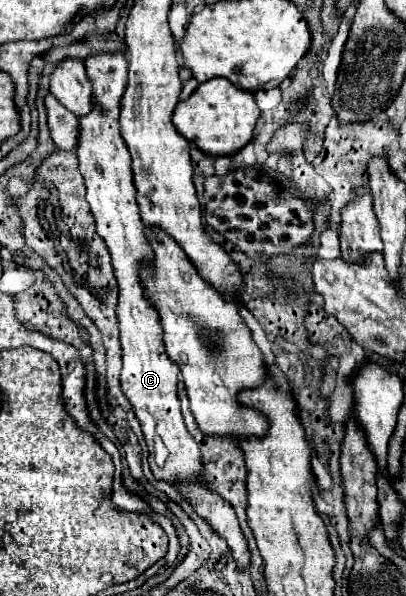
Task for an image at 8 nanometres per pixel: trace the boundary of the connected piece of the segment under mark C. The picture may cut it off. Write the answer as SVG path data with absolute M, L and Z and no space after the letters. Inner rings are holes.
M125 53L89 57L89 65L85 65L85 69L93 83L93 99L97 101L97 107L89 115L79 119L81 141L77 145L77 157L79 157L81 175L87 185L87 201L97 221L97 233L103 237L111 253L111 265L119 283L117 317L119 317L121 347L123 347L121 387L127 399L131 401L137 419L141 421L143 435L151 451L149 465L153 475L157 479L167 479L175 483L177 489L181 489L187 495L189 503L197 509L197 513L209 521L209 525L217 531L219 537L227 541L239 569L245 569L249 563L249 547L245 535L239 529L239 521L235 517L233 507L223 497L217 497L217 493L205 489L205 485L197 481L197 477L201 475L201 453L199 453L199 445L187 433L179 409L179 397L177 397L179 367L177 363L169 361L169 357L165 355L161 319L153 303L145 297L145 287L141 281L141 265L143 263L149 265L153 261L153 249L145 239L143 233L145 225L139 217L137 201L135 201L131 155L119 133L119 103L127 87ZM153 437L155 457L153 457Z

